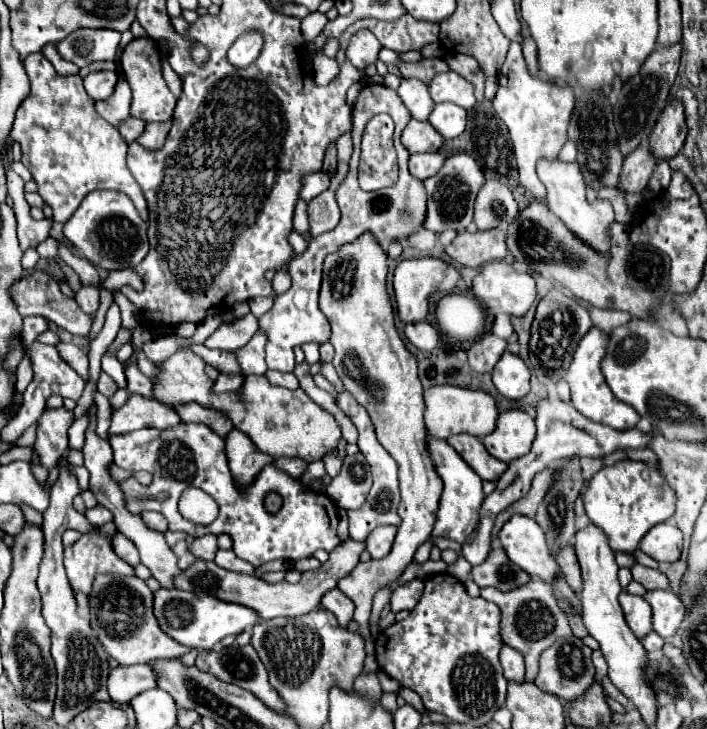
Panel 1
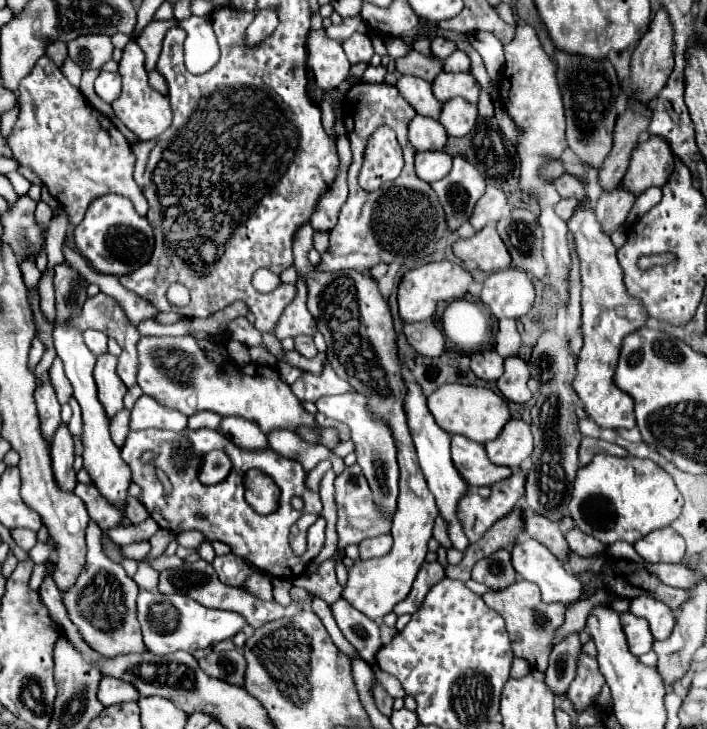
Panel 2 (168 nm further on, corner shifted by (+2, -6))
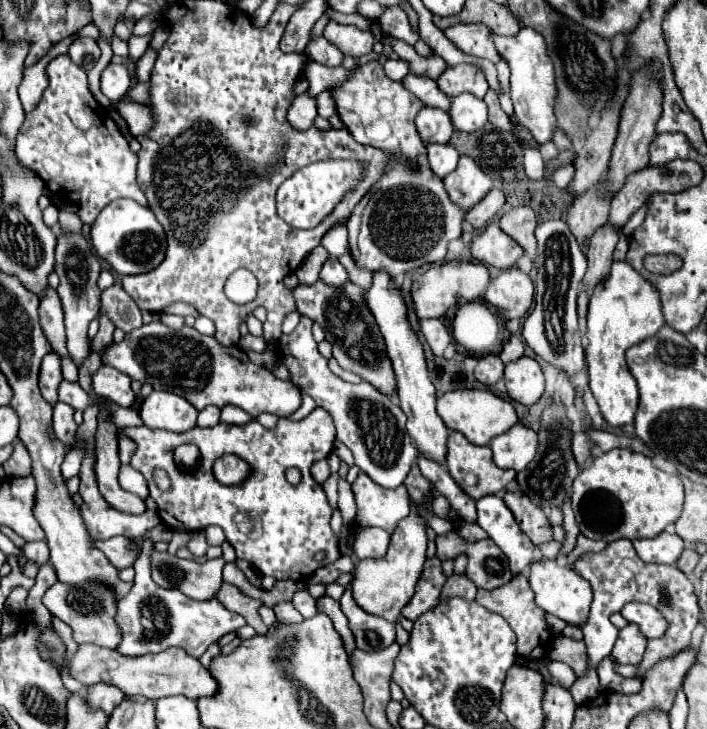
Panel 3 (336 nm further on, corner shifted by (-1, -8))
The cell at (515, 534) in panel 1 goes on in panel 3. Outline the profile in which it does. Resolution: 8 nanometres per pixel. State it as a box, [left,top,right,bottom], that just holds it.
[529,558,593,626]

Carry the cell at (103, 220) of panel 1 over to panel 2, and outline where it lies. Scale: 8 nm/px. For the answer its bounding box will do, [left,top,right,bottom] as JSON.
[74,194,154,276]

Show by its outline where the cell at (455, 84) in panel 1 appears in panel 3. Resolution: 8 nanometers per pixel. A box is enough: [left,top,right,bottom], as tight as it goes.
[437,64,489,96]

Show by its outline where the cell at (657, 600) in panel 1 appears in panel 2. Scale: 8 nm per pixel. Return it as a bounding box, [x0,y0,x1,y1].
[630,596,676,640]

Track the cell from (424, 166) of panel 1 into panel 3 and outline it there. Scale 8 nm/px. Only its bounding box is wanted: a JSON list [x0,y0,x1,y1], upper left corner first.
[427,144,459,178]

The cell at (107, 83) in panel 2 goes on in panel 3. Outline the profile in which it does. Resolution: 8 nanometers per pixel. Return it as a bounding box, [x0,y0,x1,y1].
[101,64,129,102]

